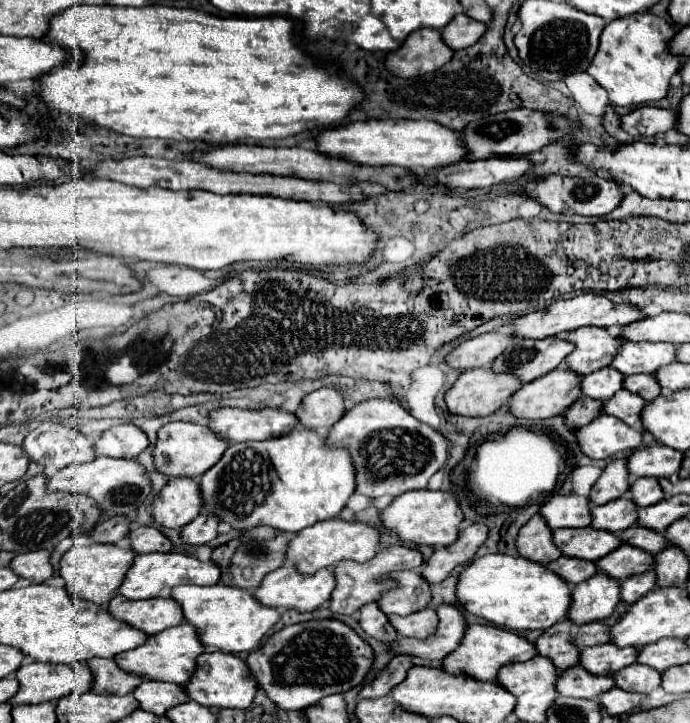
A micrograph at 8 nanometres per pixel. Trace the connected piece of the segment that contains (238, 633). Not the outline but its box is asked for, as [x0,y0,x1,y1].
[172,583,280,653]

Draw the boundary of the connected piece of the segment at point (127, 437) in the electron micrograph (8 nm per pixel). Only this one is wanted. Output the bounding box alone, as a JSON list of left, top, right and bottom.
[96,425,148,457]

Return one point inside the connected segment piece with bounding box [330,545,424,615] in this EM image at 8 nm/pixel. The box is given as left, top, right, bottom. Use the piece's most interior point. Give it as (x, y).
(357, 584)

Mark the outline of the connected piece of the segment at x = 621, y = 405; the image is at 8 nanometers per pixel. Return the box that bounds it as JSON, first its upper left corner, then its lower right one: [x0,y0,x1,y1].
[604,389,646,427]

